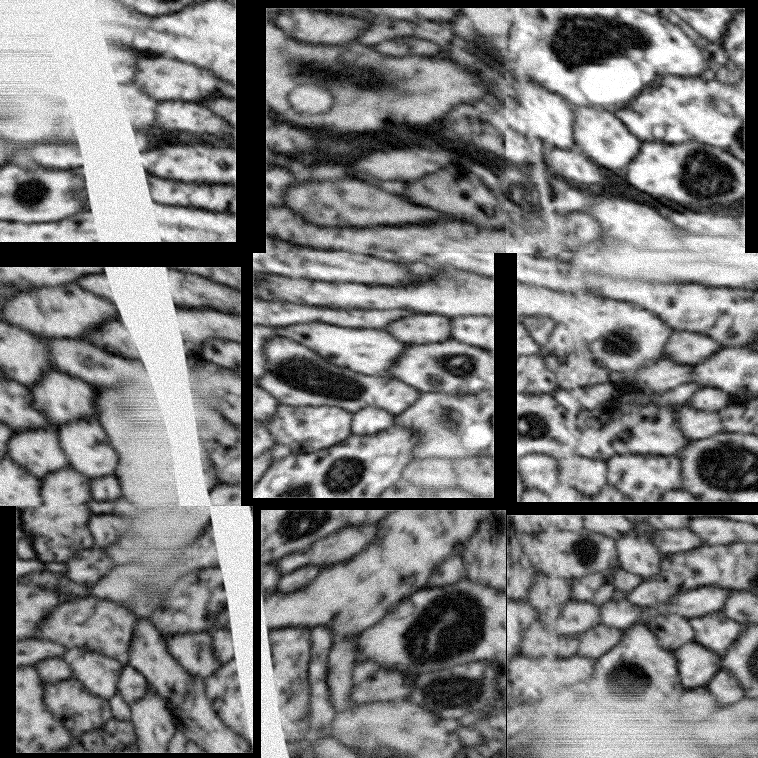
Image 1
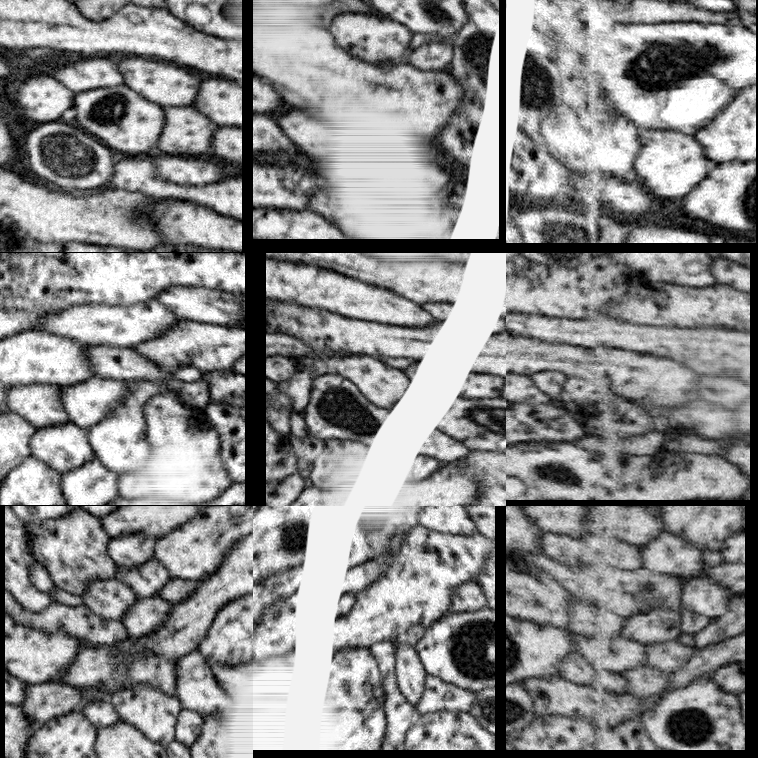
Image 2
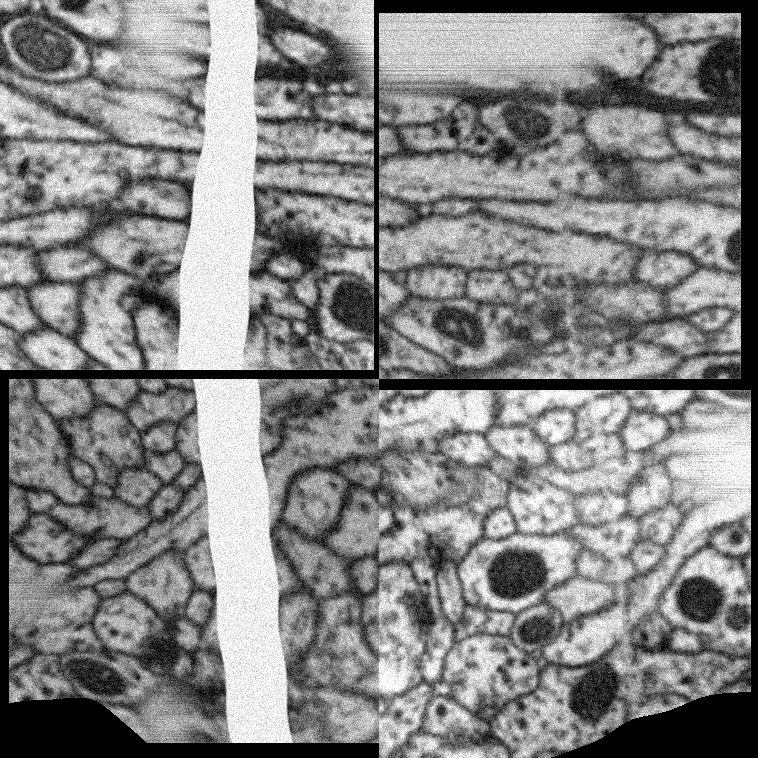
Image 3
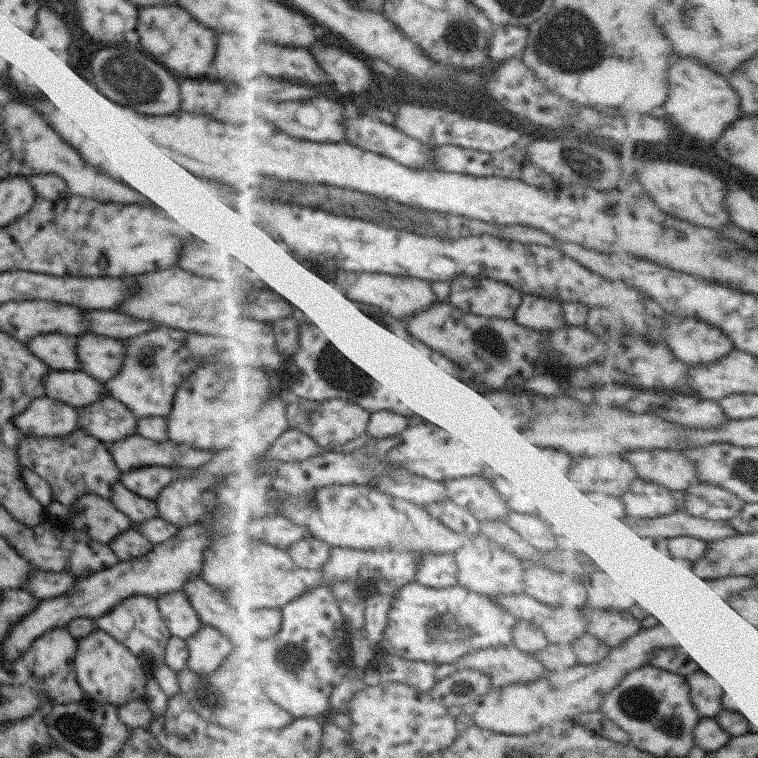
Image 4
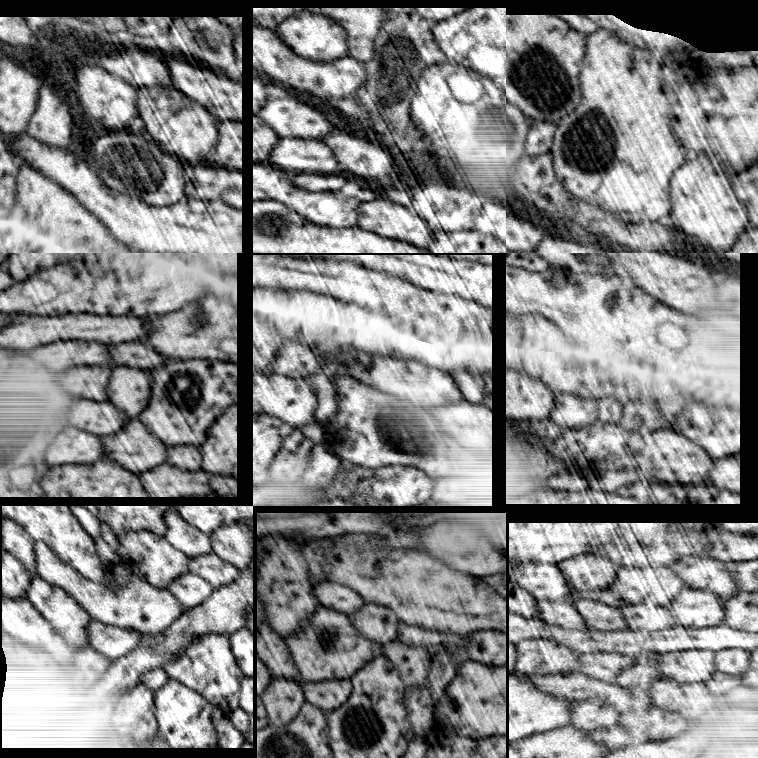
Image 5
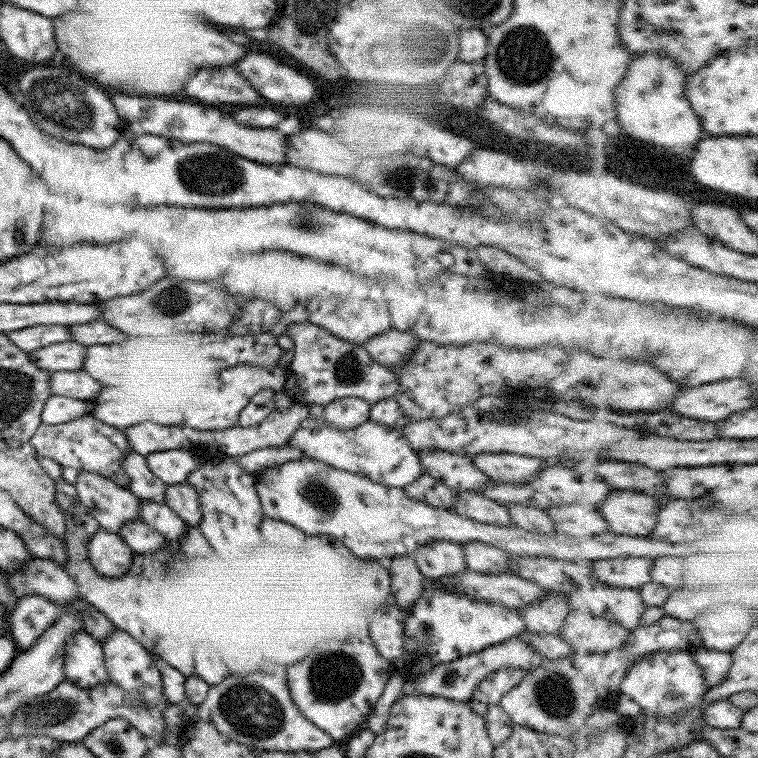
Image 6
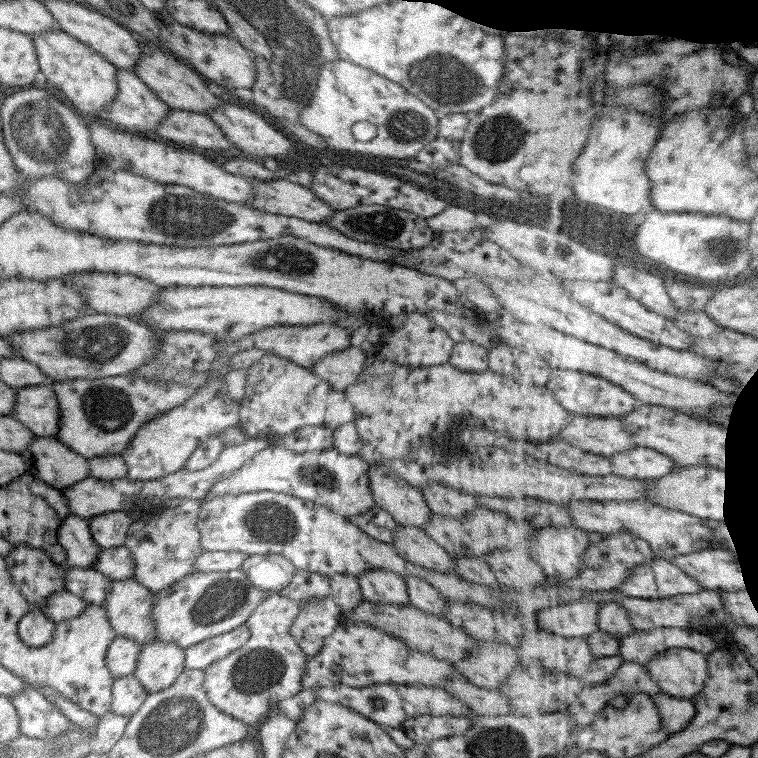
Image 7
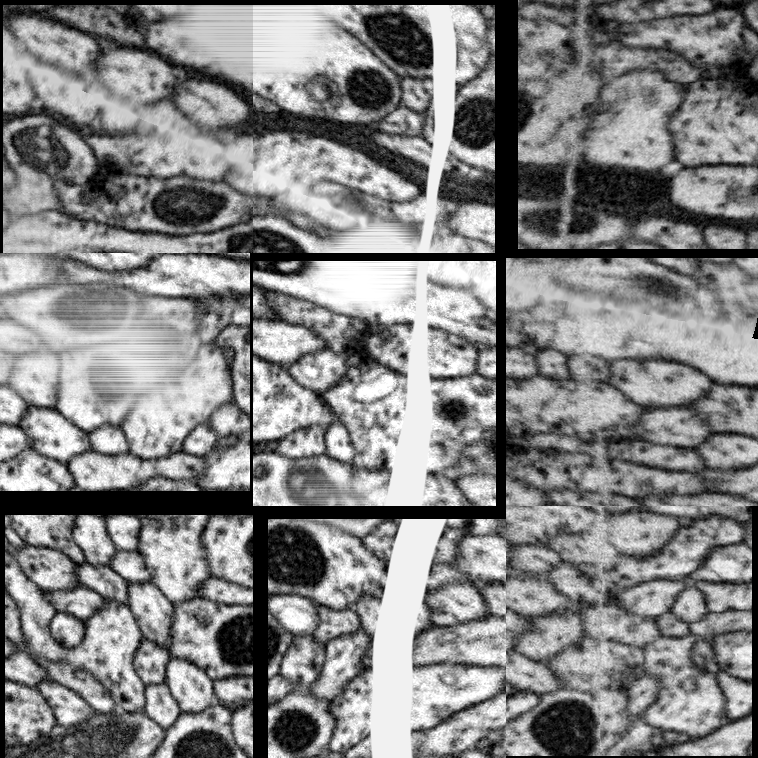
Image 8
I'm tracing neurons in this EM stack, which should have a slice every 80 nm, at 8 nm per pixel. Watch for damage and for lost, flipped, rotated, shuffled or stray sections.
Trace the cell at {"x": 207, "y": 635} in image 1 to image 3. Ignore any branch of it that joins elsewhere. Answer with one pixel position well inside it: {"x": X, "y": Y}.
{"x": 315, "y": 567}

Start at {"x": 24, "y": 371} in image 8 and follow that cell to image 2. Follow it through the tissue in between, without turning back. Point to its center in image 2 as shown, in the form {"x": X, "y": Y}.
{"x": 85, "y": 403}

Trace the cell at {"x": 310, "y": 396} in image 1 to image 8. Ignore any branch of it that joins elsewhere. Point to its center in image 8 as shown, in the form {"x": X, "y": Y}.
{"x": 259, "y": 401}

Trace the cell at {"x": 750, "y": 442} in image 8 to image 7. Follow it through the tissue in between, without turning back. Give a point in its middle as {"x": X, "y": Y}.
{"x": 643, "y": 463}

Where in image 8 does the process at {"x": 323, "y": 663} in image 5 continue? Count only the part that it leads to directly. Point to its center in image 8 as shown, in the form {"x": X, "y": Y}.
{"x": 223, "y": 641}

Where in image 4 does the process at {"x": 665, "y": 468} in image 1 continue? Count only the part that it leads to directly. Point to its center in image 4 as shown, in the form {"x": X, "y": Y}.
{"x": 667, "y": 467}

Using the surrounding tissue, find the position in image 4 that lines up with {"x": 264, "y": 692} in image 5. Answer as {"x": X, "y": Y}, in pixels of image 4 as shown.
{"x": 188, "y": 632}

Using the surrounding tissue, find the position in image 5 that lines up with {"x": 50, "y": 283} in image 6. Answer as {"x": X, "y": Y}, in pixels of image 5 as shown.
{"x": 82, "y": 295}

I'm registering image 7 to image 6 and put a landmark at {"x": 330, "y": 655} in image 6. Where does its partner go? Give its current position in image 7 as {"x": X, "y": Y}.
{"x": 254, "y": 651}

